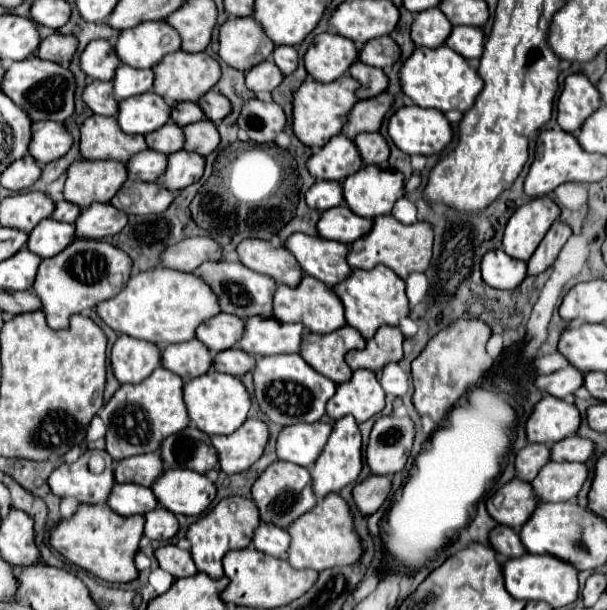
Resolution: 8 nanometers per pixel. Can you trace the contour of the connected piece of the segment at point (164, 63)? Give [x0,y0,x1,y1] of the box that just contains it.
[153,50,221,102]

